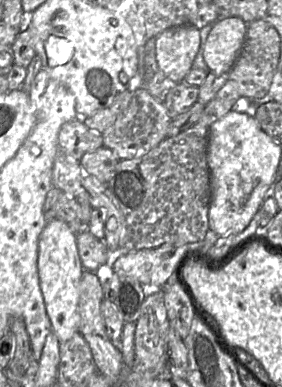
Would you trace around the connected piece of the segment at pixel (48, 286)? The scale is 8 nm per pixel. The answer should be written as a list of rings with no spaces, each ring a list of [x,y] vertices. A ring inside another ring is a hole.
[[[57,216],[46,219],[38,240],[37,266],[46,313],[51,322],[51,332],[60,342],[69,340],[76,333],[79,333],[78,285],[83,273],[83,264],[78,254],[73,225],[66,223]]]

